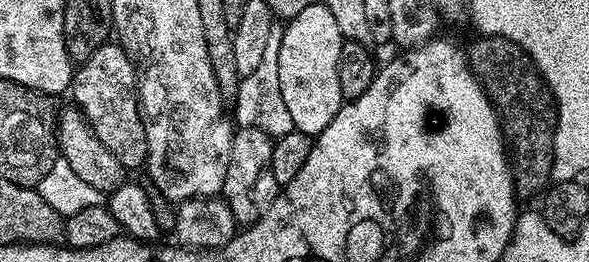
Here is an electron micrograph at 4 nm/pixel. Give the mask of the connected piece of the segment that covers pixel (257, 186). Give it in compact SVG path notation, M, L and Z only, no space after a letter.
M239 126L232 133L229 172L225 172L225 184L221 196L232 210L235 221L240 227L246 228L261 220L261 216L269 212L269 204L273 204L273 200L279 195L281 187L277 184L277 180L273 180L271 167L272 141L272 135L258 126Z

